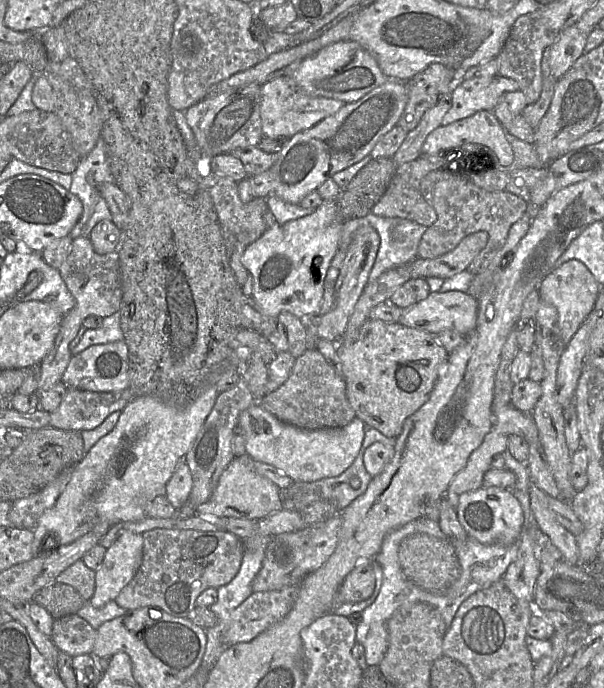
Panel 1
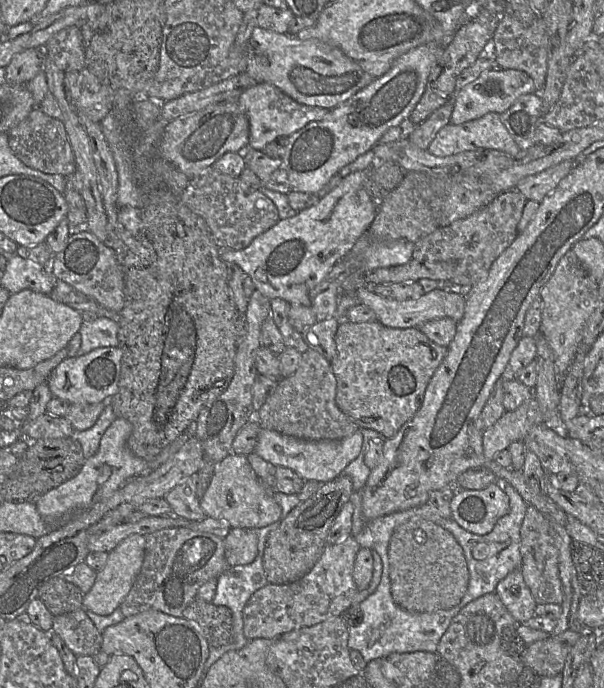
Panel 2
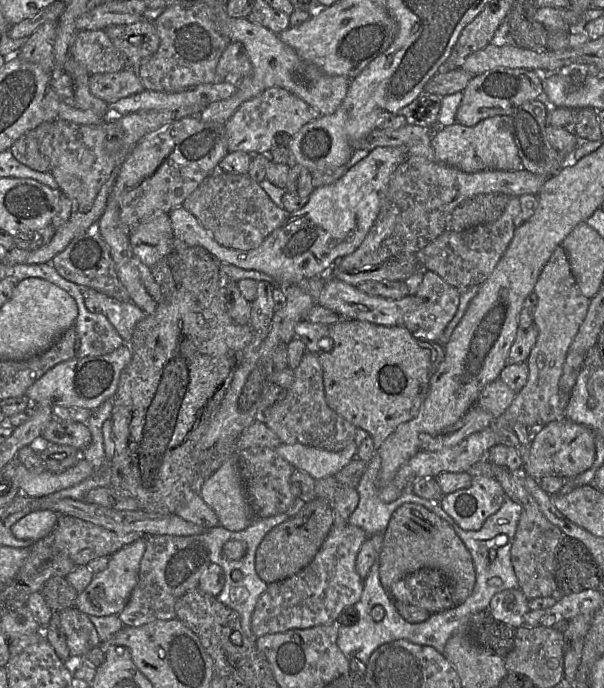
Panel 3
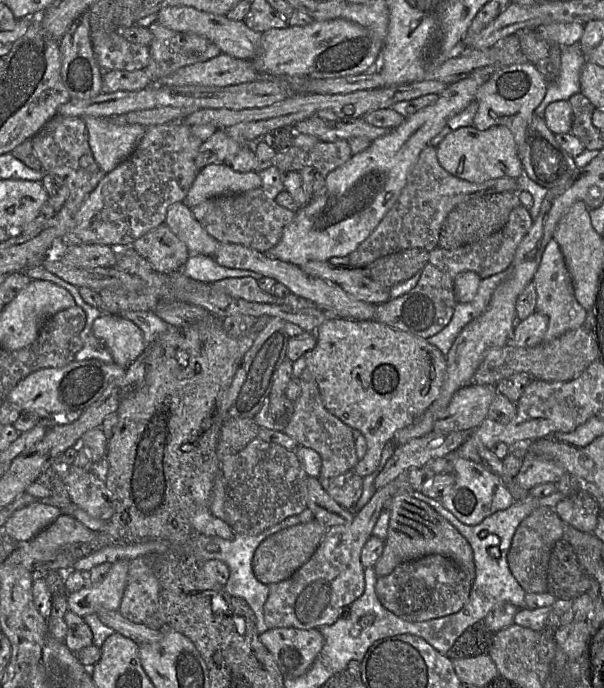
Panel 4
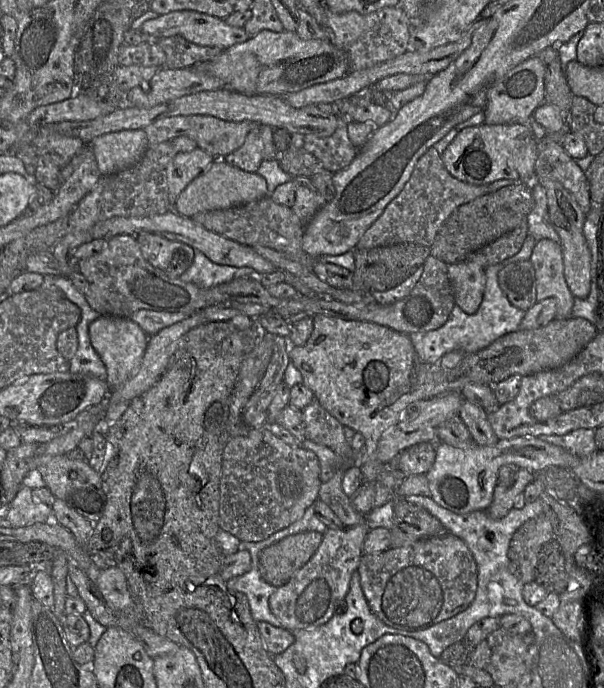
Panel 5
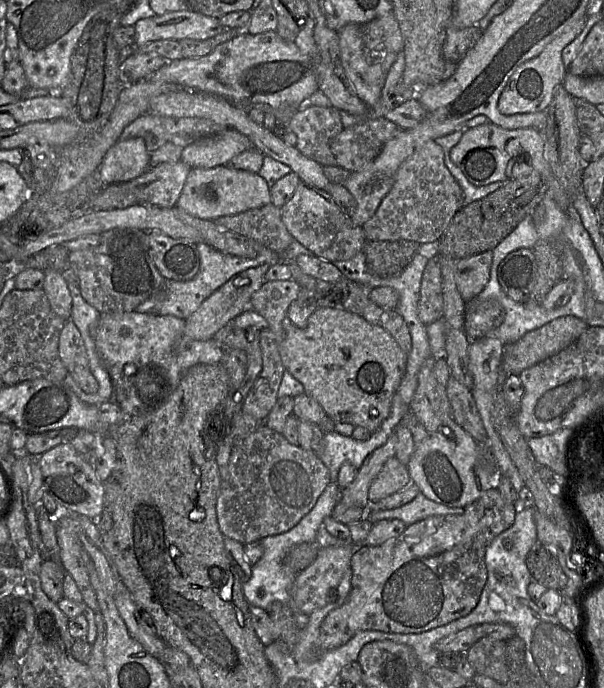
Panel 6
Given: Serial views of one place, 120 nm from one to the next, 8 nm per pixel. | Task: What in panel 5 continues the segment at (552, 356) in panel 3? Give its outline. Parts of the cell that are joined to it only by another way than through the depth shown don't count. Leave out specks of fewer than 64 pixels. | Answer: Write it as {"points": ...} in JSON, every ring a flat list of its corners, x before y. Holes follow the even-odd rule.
{"points":[[538,240,530,257,535,270,536,300,556,300,556,319,572,317,574,297,564,276,563,255,559,243]]}

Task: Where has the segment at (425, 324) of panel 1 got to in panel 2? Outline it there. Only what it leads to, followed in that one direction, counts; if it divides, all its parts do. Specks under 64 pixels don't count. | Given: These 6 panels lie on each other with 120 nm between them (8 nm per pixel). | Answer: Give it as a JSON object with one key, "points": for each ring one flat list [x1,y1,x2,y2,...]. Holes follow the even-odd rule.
{"points":[[361,286,354,292,357,302,369,307,376,315,375,320,390,328,418,328,423,323,441,318,451,318,458,323,465,309,465,295,435,288,418,298,398,301,382,297,371,290,371,286]]}

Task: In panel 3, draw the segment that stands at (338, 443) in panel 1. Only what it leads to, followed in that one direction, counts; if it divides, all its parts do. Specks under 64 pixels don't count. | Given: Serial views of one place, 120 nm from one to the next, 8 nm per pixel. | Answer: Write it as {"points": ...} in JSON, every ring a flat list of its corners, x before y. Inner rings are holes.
{"points":[[353,441,343,450,332,452,300,443,282,443,274,450,295,469,304,471,315,480,319,480,335,476,340,472,356,458,358,447]]}

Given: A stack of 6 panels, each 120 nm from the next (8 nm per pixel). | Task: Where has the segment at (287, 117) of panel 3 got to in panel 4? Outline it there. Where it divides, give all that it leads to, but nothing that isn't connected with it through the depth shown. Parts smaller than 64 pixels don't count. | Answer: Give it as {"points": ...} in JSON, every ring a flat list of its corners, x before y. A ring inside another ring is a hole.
{"points":[[216,131,203,143,195,159,195,165,198,170,212,163,223,163,223,161,235,155,244,144,241,144,228,136,224,131]]}

